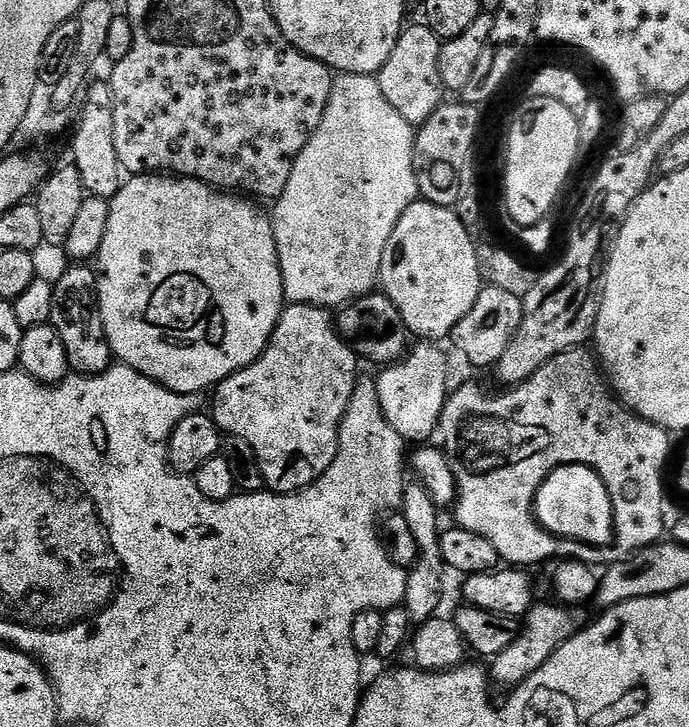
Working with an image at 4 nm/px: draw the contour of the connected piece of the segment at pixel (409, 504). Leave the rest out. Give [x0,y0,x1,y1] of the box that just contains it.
[402,482,446,626]

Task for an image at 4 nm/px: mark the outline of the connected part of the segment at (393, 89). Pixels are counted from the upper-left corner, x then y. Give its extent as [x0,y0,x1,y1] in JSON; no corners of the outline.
[375,23,446,126]

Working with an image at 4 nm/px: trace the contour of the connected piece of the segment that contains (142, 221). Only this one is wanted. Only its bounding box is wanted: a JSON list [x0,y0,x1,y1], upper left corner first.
[98,174,284,396]

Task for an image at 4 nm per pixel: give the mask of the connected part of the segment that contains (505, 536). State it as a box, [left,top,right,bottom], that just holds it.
[439,346,671,569]

